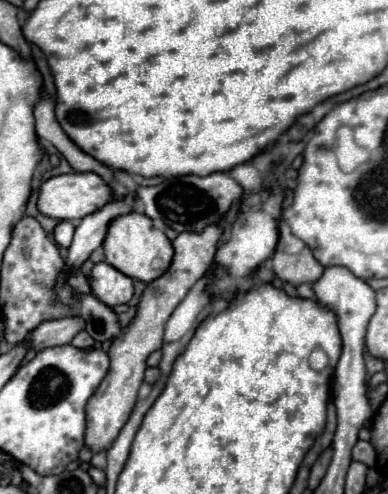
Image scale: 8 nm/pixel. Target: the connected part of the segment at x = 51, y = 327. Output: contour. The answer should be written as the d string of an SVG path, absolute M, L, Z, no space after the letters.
M80 316L48 320L32 330L28 342L30 348L34 350L44 350L48 346L62 346L62 344L70 344L80 330L84 330L84 320L80 320Z

